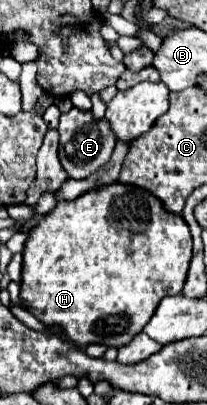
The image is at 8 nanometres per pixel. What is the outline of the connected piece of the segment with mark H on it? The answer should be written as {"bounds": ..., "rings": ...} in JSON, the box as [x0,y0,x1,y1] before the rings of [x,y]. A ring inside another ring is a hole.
{"bounds":[21,183,191,347],"rings":[[[113,183],[103,191],[89,191],[71,203],[57,203],[31,231],[23,249],[21,301],[43,325],[61,327],[63,335],[79,347],[101,343],[127,345],[153,317],[159,301],[183,291],[191,261],[191,233],[183,217],[159,207],[159,201],[139,187]]]}

